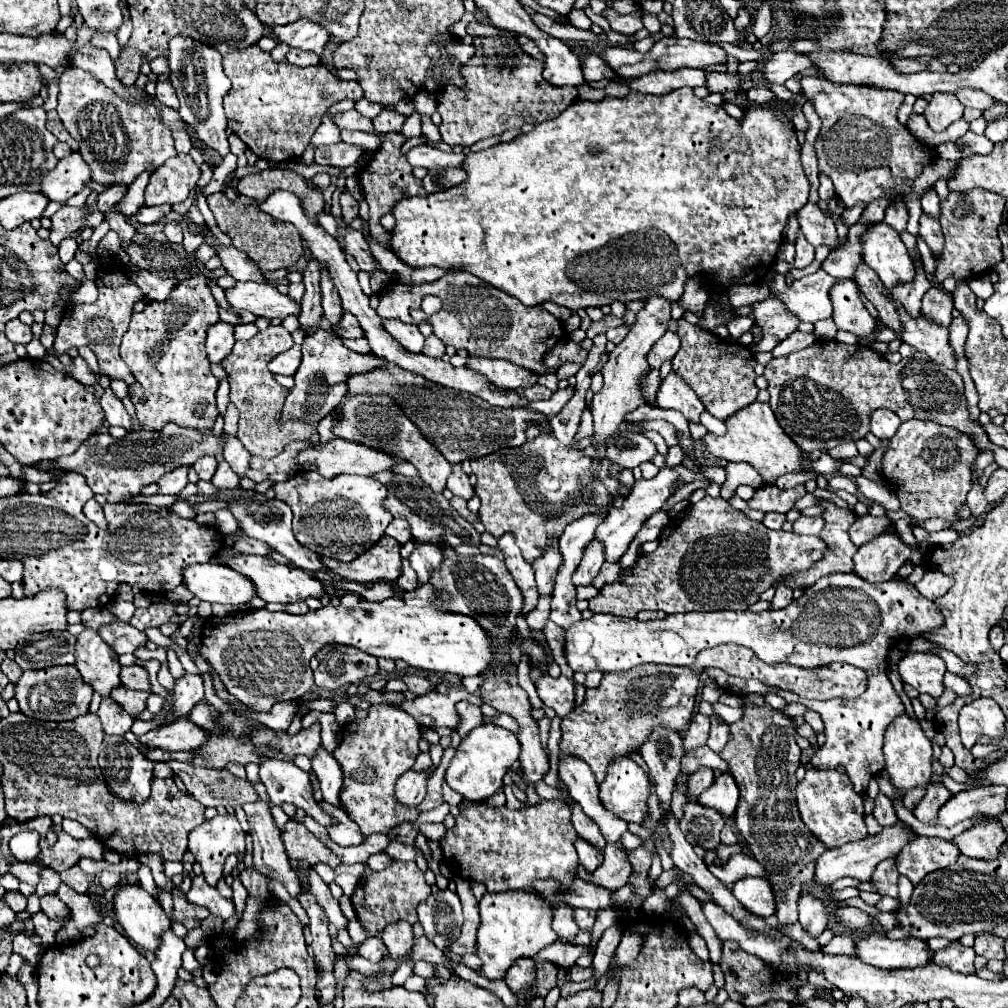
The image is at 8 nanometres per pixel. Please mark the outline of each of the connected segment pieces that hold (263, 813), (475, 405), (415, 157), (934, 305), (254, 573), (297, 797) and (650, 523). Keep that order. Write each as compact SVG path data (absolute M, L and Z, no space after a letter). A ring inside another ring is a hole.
M256 800L244 804L242 810L248 816L250 836L254 842L254 866L260 868L260 872L264 872L268 878L280 880L290 896L298 896L298 876L292 870L288 856L284 856L280 830L276 828L276 822L270 814L270 806L264 800Z
M394 362L382 364L382 368L374 368L364 374L352 374L346 380L348 394L352 396L366 396L366 394L376 394L376 388L384 390L390 398L398 402L398 406L404 410L404 414L420 428L420 434L434 444L448 462L456 464L462 460L472 460L480 458L484 454L496 452L498 448L506 446L522 446L526 442L526 424L536 420L542 426L544 432L550 432L548 418L540 412L524 410L524 408L496 408L490 406L486 400L480 396L460 392L454 388L444 388L440 384L434 384L426 380L420 374L408 372Z
M416 146L406 156L412 166L424 166L424 168L462 168L466 158L462 152L446 154L434 146Z
M930 288L922 298L922 314L938 326L944 326L944 328L950 326L952 308L954 308L952 296L938 288Z
M238 554L234 560L228 562L230 568L236 572L248 576L256 584L256 594L264 602L280 602L280 604L294 604L294 602L304 602L306 598L322 598L326 594L326 588L320 580L312 578L308 572L296 568L296 566L286 566L286 564L276 564L268 556L252 556L252 554Z
M266 758L264 764L260 764L260 780L266 786L272 804L280 806L284 802L290 802L302 808L308 816L318 820L322 826L332 824L332 818L322 812L322 808L316 804L312 796L308 772L300 770L294 762Z
M658 511L653 514L646 522L644 522L643 526L650 527L658 527L660 529L664 528L668 522L670 522L671 518L663 511Z

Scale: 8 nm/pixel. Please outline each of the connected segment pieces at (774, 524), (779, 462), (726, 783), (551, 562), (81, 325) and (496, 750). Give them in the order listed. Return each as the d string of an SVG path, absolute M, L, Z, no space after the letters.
M772 512L772 514L766 514L764 518L764 526L772 528L772 530L778 530L782 528L782 524L786 522L786 514L780 514L780 512Z
M754 402L748 408L742 408L740 412L736 412L736 416L730 416L726 420L726 424L728 424L726 436L718 438L714 434L708 434L702 440L714 456L728 460L728 462L748 462L752 468L756 468L760 472L760 476L764 478L766 484L774 484L776 478L786 472L800 472L806 468L804 466L806 454L780 428L780 424L776 422L776 418L772 414L770 404Z
M724 772L722 776L718 776L714 780L714 784L708 790L704 790L700 794L698 802L708 808L716 808L720 814L724 814L728 820L732 820L736 814L736 808L738 808L738 800L740 800L738 784L732 774Z
M550 538L544 554L532 564L532 568L536 572L536 586L538 586L540 594L552 592L552 584L556 580L556 572L560 566L562 566L562 554L558 548L558 540Z
M112 257L100 259L96 274L96 286L98 286L98 300L94 304L78 304L72 306L64 312L64 318L56 330L56 340L54 340L54 350L58 354L66 354L70 348L80 348L88 346L96 358L98 366L104 370L104 374L114 380L124 380L128 386L132 386L136 380L128 366L122 362L118 350L120 350L120 340L128 328L128 320L132 314L134 302L138 302L142 296L140 288L132 284L125 276L125 267L117 264Z
M482 724L474 728L458 746L456 756L452 758L446 770L446 782L452 790L460 792L468 800L486 800L494 796L504 786L504 776L520 756L520 742L514 732L496 726Z

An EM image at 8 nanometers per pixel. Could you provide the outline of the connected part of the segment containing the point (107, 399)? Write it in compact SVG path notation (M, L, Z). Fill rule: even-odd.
M108 388L104 390L102 398L100 398L100 406L102 410L106 412L106 420L110 426L120 426L120 428L126 428L126 430L132 430L132 418L128 416L124 404L114 396L114 392Z

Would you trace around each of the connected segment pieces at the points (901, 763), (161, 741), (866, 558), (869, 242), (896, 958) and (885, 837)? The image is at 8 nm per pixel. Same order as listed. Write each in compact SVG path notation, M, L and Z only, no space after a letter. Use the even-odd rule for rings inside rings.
M898 716L894 724L888 726L888 732L884 736L884 758L886 758L886 772L890 776L892 786L906 794L918 786L928 786L932 776L932 744L924 736L918 720L912 720L908 716Z
M188 718L176 720L166 726L158 726L148 734L140 736L140 742L150 748L164 748L164 750L198 750L208 742L208 730L194 724Z
M882 532L872 542L858 548L854 556L854 574L868 582L888 582L910 554L912 550L902 542L898 532Z
M882 222L870 228L862 238L864 262L878 274L886 290L892 290L898 284L910 284L914 280L914 260L896 230Z
M872 934L856 940L858 958L884 970L920 968L930 962L930 948L926 940L902 938L890 940L882 934Z
M896 822L894 826L886 826L880 834L874 834L874 836L868 836L864 840L858 840L858 842L850 842L850 844L844 844L840 848L834 848L834 850L826 850L818 860L816 860L816 866L814 866L814 882L820 884L820 886L828 886L832 884L834 880L838 878L844 878L844 876L850 876L850 878L856 878L856 880L862 880L862 882L868 882L876 864L886 860L886 858L894 858L902 846L906 846L908 842L912 842L914 838L918 838L918 834L908 828L904 822Z

